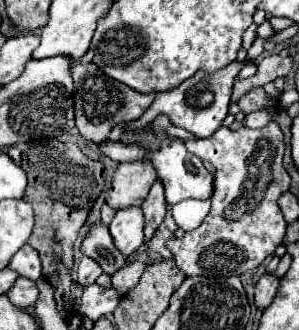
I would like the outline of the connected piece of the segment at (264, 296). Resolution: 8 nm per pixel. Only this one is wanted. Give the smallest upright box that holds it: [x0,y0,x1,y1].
[255,275,279,309]

